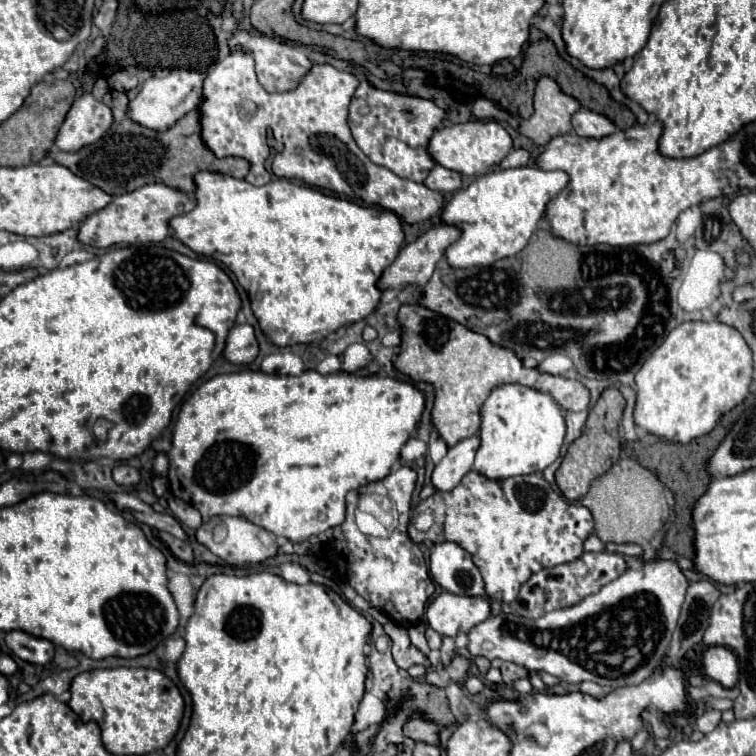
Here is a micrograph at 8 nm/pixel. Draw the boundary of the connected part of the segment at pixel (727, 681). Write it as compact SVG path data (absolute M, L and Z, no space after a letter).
M717 645L717 647L705 649L701 655L701 665L703 665L703 673L709 679L721 683L723 687L733 687L737 683L737 675L739 675L737 661L731 649L727 647Z

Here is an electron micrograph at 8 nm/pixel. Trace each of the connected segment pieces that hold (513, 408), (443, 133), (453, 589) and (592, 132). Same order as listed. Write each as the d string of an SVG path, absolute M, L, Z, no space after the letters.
M501 385L481 405L479 449L473 469L485 479L503 481L515 475L541 473L561 451L565 439L565 417L559 405L547 393L525 385Z
M467 121L457 125L441 125L427 143L427 153L437 165L461 175L493 173L501 159L511 151L511 137L497 121Z
M437 543L431 549L431 577L449 593L483 597L485 585L471 555L455 543Z
M579 109L573 115L573 131L579 137L589 137L589 139L601 139L611 133L615 133L613 121L609 121L605 115L593 113L589 109Z

